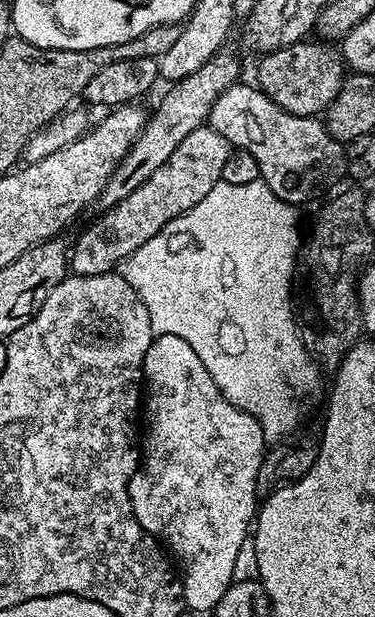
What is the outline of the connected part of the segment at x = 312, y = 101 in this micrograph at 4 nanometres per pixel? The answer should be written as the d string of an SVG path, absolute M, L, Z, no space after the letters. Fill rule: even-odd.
M305 39L265 53L256 65L255 84L271 101L278 103L278 107L290 111L290 115L316 117L323 114L344 86L346 66L341 50L335 44L312 40Z

